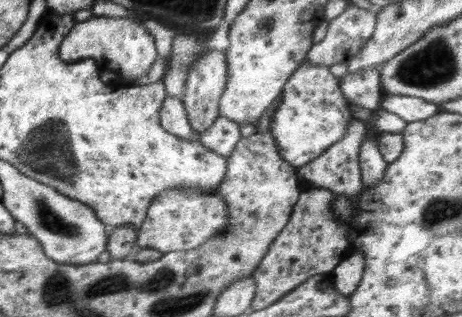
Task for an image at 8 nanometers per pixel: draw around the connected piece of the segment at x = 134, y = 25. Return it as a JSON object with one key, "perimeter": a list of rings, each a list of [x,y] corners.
{"perimeter":[[[93,16],[82,22],[76,22],[59,47],[62,61],[94,61],[99,69],[115,71],[121,81],[138,79],[145,74],[158,57],[154,37],[146,26],[132,16],[108,17]]]}

